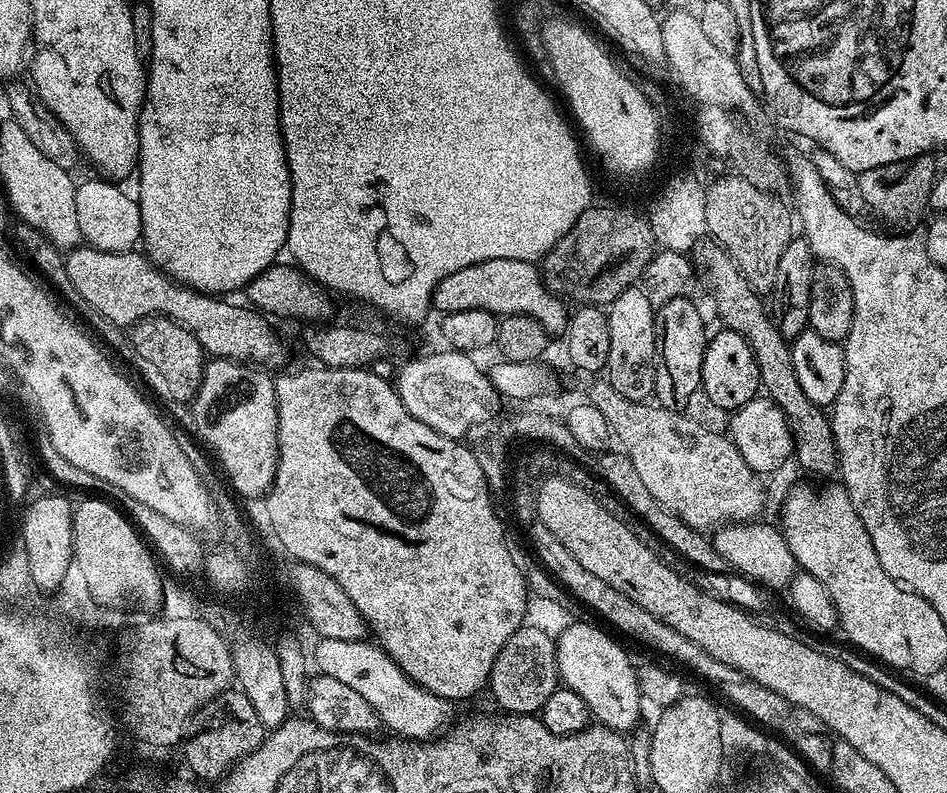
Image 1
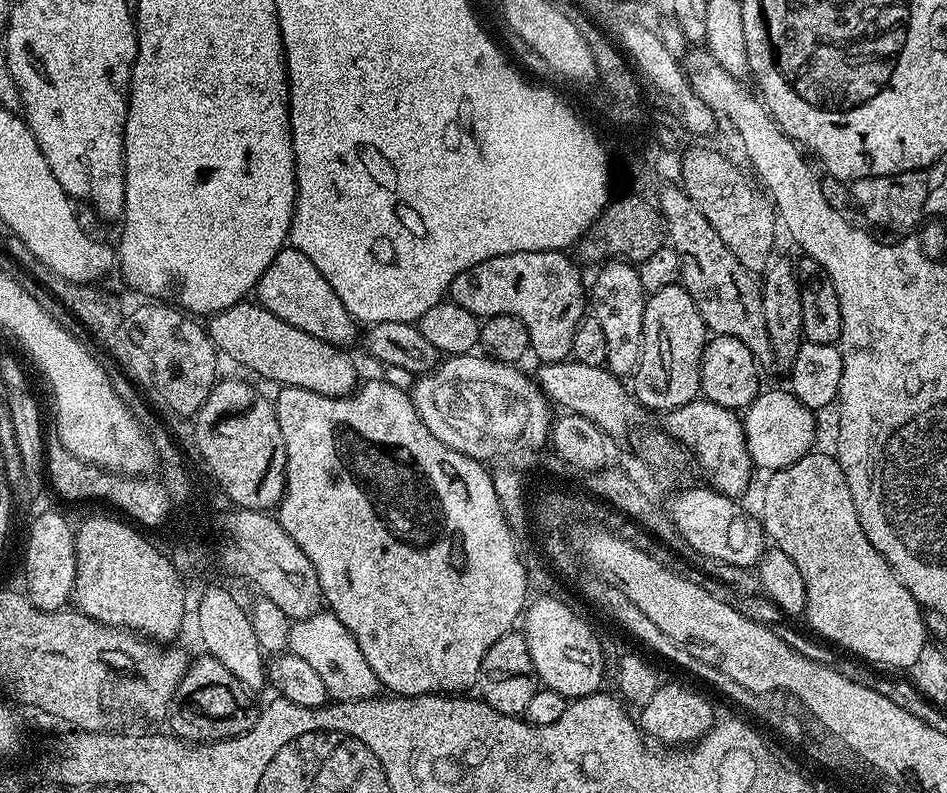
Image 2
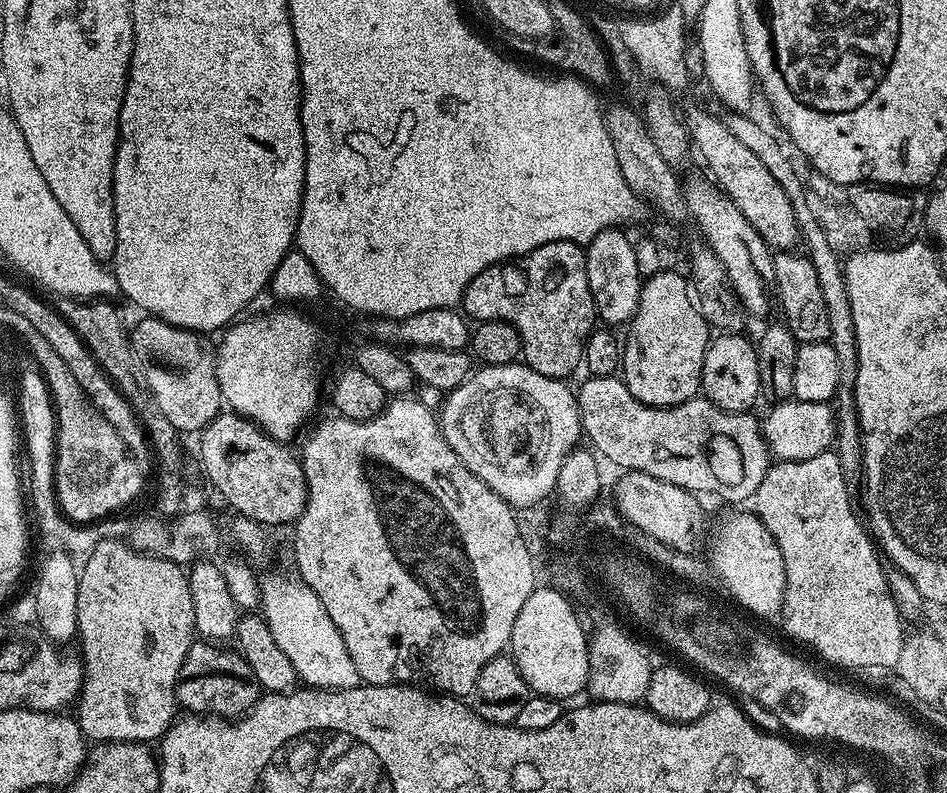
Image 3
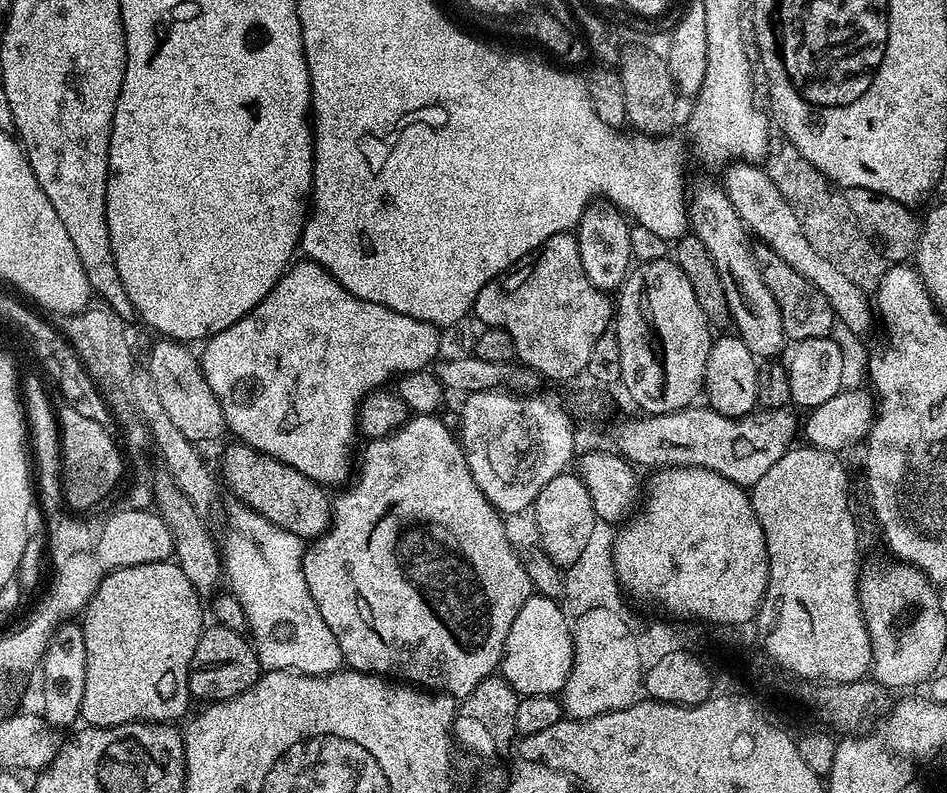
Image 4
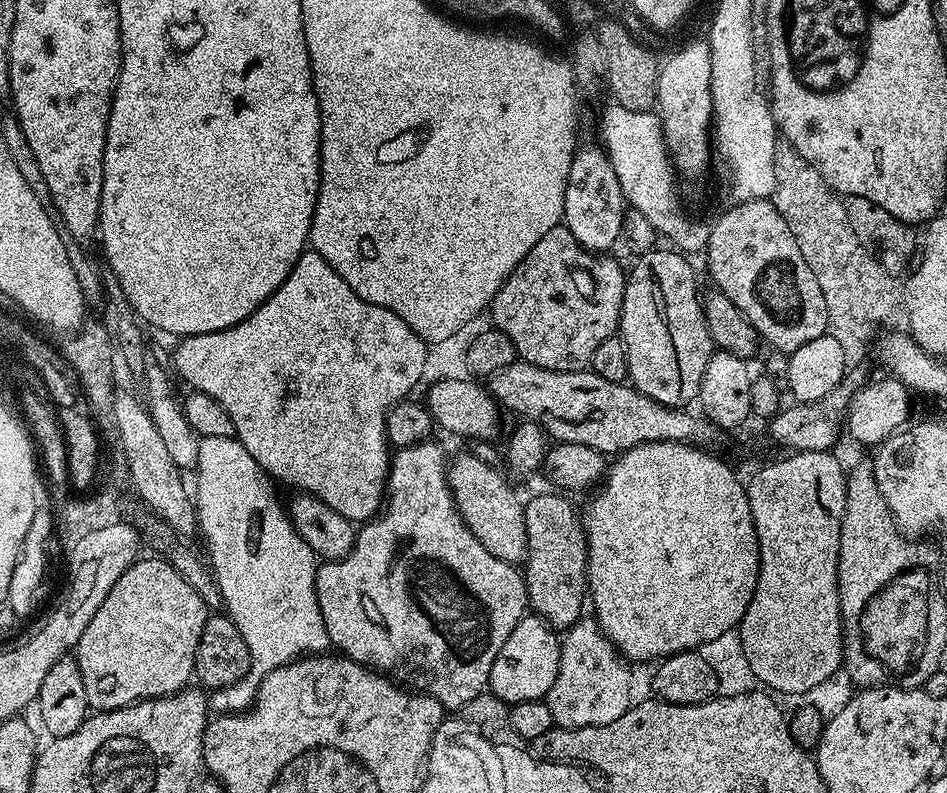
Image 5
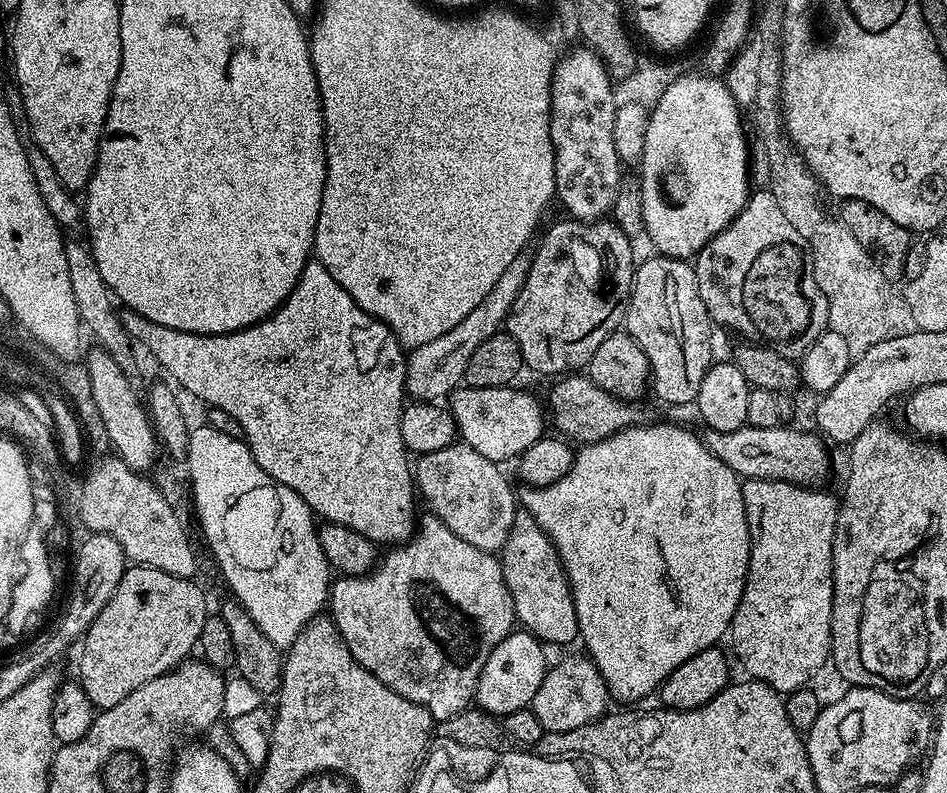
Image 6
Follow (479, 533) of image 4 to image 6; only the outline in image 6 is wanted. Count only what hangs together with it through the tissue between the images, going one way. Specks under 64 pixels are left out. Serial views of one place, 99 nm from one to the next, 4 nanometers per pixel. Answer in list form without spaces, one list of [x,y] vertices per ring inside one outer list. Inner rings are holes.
[[[425,515],[419,517],[416,531],[403,544],[397,544],[391,550],[385,551],[388,553],[385,556],[383,553],[382,559],[371,572],[366,573],[365,576],[340,576],[333,579],[330,585],[330,615],[332,621],[336,623],[340,637],[346,642],[350,654],[354,654],[354,658],[362,667],[370,670],[370,674],[374,674],[378,682],[394,690],[394,694],[402,694],[402,698],[410,698],[410,702],[418,702],[418,706],[422,706],[431,714],[433,721],[443,722],[458,715],[473,703],[482,666],[486,666],[486,658],[490,658],[494,646],[498,646],[498,642],[502,642],[502,638],[506,638],[514,630],[517,618],[499,559],[493,553],[484,552],[477,546],[472,546],[469,542],[458,538],[457,534],[448,529],[436,515]]]

